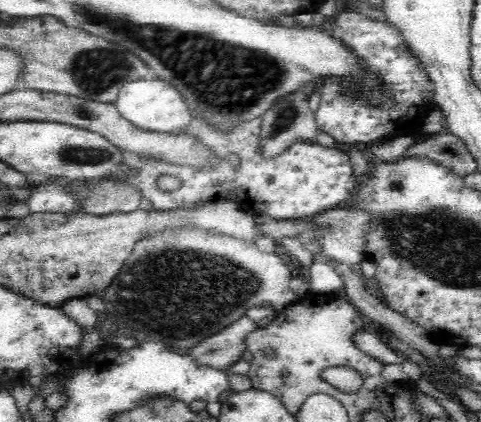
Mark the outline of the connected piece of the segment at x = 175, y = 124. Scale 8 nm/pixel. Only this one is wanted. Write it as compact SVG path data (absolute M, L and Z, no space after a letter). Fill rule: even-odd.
M162 80L127 82L124 88L120 88L114 103L124 120L143 131L174 134L182 131L182 128L190 122L190 112L186 110L186 104L182 104L180 94Z

